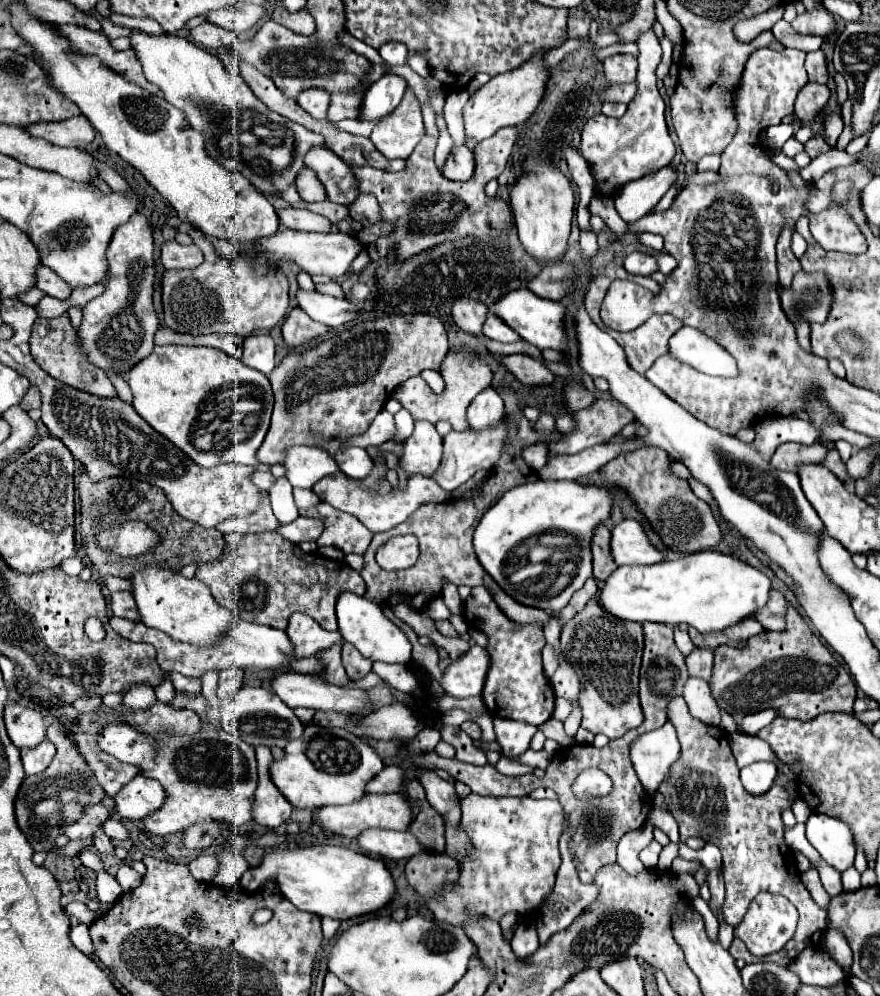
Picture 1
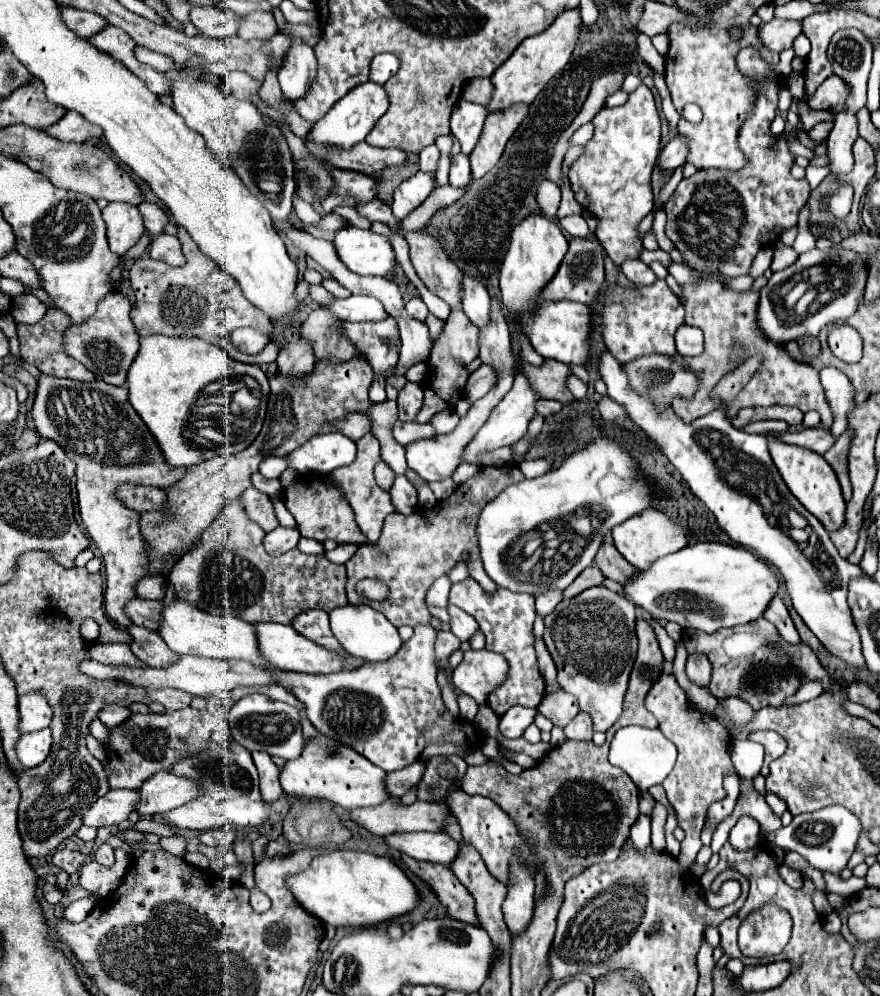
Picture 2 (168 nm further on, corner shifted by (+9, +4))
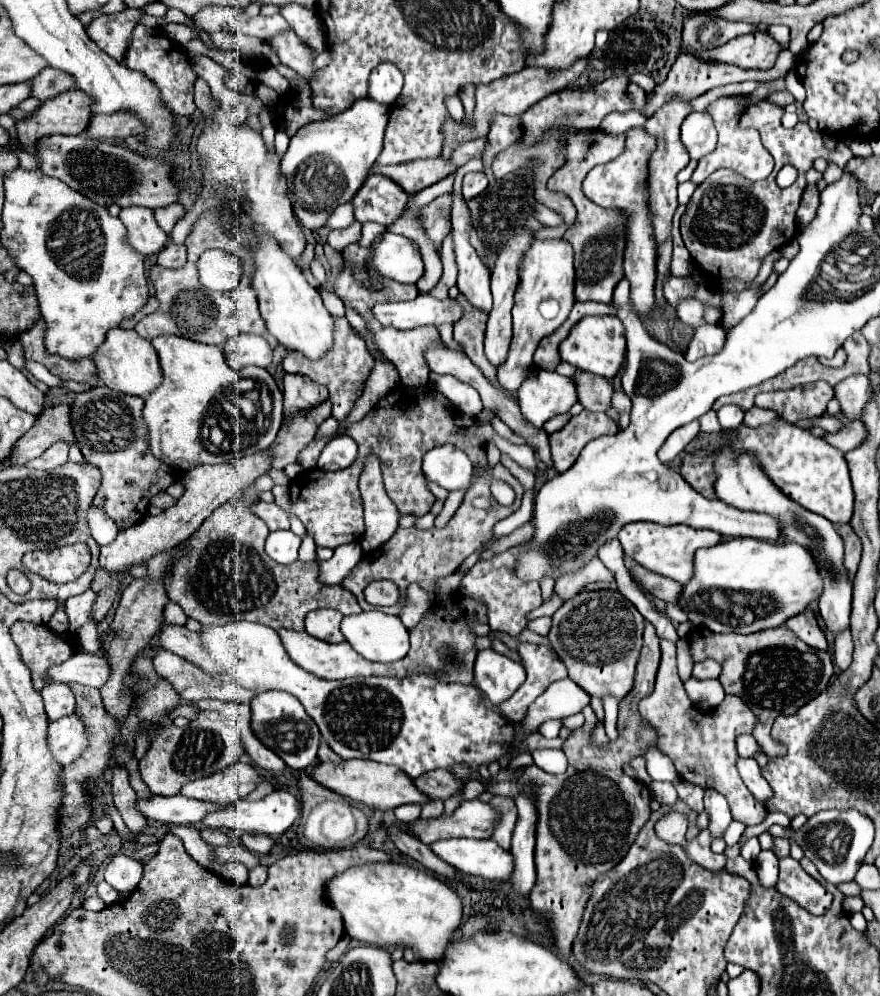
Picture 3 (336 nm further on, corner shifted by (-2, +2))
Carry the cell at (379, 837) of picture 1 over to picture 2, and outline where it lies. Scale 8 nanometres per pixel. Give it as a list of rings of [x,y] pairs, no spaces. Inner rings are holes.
[[[402,832],[402,834],[388,834],[384,836],[384,842],[404,852],[416,860],[426,862],[440,862],[450,864],[458,852],[458,844],[444,834],[444,832]]]

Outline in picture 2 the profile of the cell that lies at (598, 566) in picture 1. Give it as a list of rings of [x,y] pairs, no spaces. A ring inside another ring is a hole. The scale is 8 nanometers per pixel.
[[[602,542],[600,544],[600,550],[594,558],[594,564],[602,572],[604,578],[610,578],[610,580],[616,580],[616,582],[622,582],[630,574],[638,572],[638,570],[632,568],[632,564],[626,564],[626,560],[622,560],[620,552],[614,548],[612,542]]]

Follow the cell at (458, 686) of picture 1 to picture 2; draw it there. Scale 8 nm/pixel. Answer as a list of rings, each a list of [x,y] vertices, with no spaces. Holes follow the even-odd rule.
[[[466,650],[464,660],[452,672],[452,684],[458,692],[484,704],[490,690],[502,684],[506,672],[508,664],[500,654],[488,650]]]

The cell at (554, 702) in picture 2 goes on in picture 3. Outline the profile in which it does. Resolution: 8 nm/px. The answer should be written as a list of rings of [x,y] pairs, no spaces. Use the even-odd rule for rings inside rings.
[[[645,622],[643,630],[643,648],[635,670],[633,690],[619,702],[617,732],[619,738],[611,740],[607,746],[593,746],[591,732],[597,726],[597,716],[591,706],[583,708],[585,724],[565,740],[563,752],[569,760],[565,774],[545,774],[535,764],[525,768],[519,778],[519,784],[513,780],[511,768],[499,770],[497,778],[491,782],[491,792],[499,796],[515,798],[527,780],[539,782],[537,810],[537,846],[535,846],[535,870],[537,882],[529,894],[531,906],[547,918],[559,954],[569,956],[571,944],[577,936],[585,902],[589,900],[591,886],[601,872],[617,866],[623,856],[629,852],[637,832],[649,820],[649,788],[623,774],[623,764],[631,758],[643,754],[657,740],[655,730],[645,724],[637,712],[641,698],[653,692],[655,674],[659,668],[659,638],[651,622]]]

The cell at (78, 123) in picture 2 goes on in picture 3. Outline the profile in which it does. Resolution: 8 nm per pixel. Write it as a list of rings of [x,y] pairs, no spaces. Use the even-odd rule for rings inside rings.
[[[125,110],[117,114],[95,114],[85,134],[95,140],[111,140],[141,134],[143,130],[145,124],[141,124],[141,120],[135,114],[129,114],[129,110]]]

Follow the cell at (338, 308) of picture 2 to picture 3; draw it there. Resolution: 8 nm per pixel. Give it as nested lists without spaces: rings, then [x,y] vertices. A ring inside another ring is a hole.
[[[419,294],[411,302],[377,304],[373,308],[373,314],[383,326],[409,330],[417,326],[455,324],[463,318],[463,308],[455,298],[437,300],[429,294]]]

